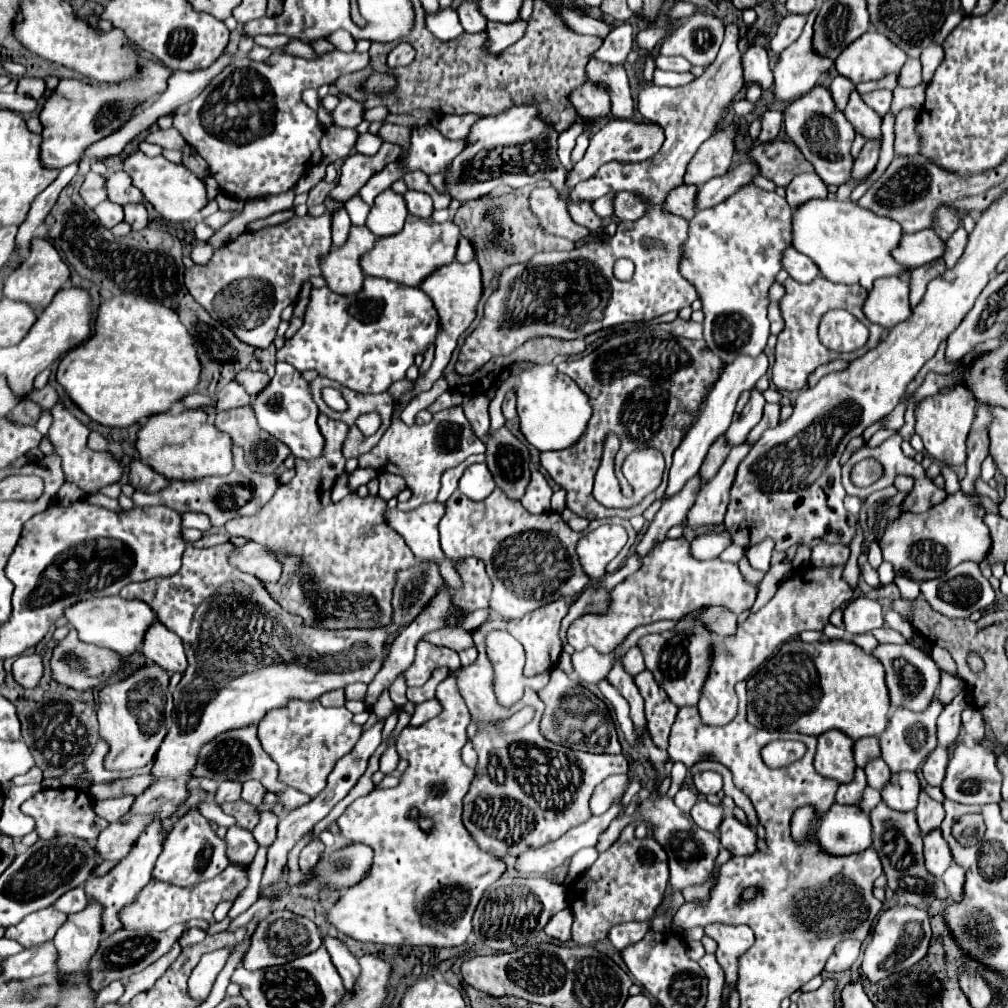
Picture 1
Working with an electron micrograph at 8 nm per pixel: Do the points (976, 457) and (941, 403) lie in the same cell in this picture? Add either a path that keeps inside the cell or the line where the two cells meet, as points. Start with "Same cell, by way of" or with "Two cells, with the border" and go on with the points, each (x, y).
Two cells, with the border (965, 464), (967, 458), (966, 440), (968, 434), (970, 433), (972, 424), (974, 423), (975, 411), (978, 406)

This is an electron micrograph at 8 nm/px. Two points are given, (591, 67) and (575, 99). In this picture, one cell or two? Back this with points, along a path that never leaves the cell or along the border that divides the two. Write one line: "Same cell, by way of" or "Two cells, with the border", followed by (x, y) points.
Two cells, with the border (587, 83), (595, 84), (597, 87), (603, 87), (603, 91), (607, 92), (611, 106), (610, 116)

